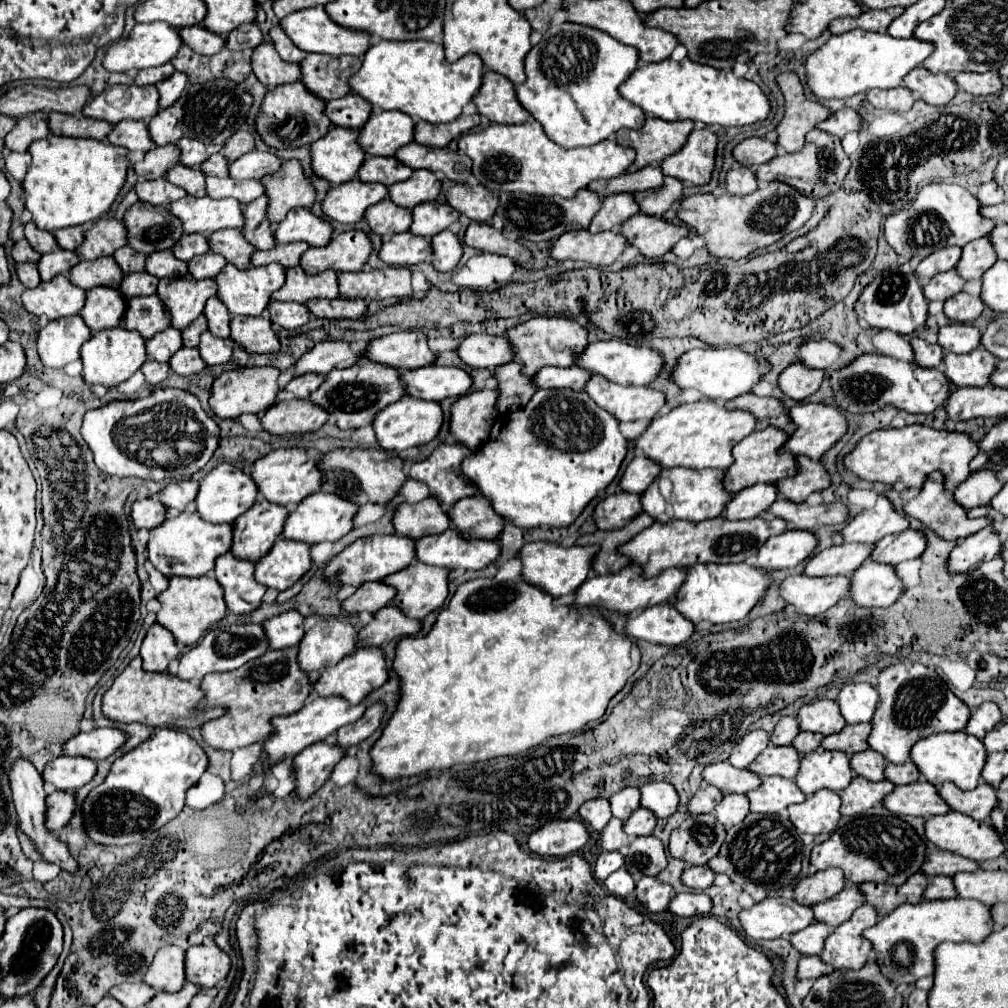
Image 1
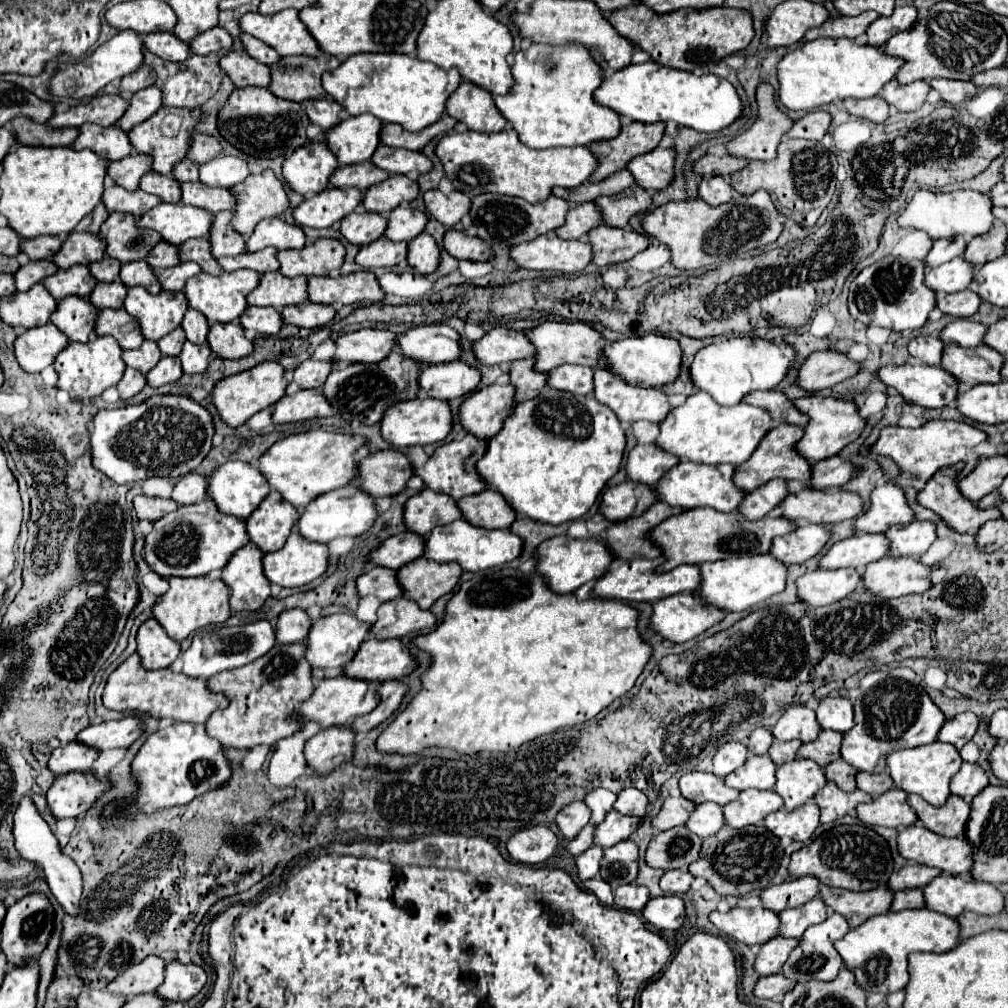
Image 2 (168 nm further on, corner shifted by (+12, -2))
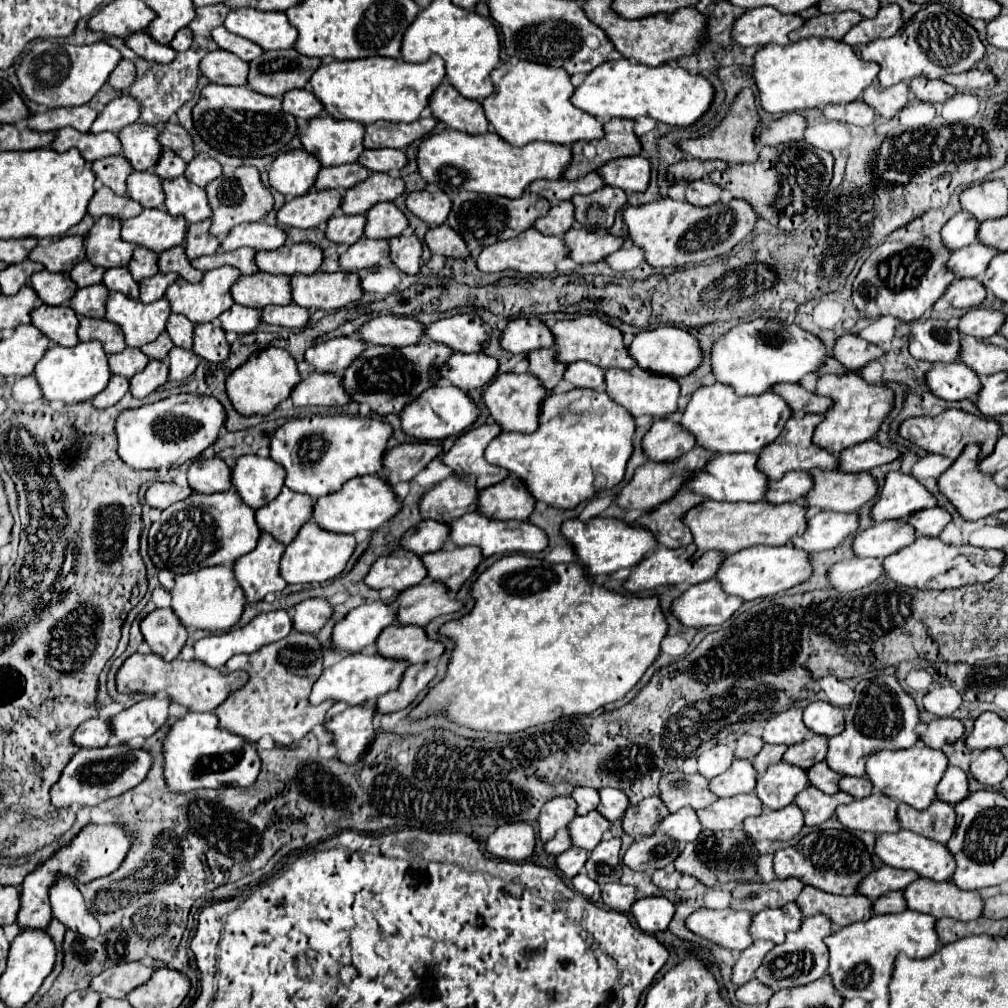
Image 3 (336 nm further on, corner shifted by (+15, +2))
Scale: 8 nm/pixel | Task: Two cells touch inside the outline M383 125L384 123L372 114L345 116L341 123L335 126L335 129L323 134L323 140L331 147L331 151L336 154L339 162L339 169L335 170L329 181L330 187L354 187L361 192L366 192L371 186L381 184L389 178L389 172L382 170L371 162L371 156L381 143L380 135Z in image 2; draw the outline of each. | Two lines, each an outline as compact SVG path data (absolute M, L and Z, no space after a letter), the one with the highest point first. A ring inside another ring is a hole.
M372 114L345 116L322 138L336 154L339 165L358 164L371 159L381 143L384 123Z
M370 159L358 164L339 165L339 169L332 174L329 185L334 188L354 187L366 192L371 186L387 180L389 176L389 172L375 166Z

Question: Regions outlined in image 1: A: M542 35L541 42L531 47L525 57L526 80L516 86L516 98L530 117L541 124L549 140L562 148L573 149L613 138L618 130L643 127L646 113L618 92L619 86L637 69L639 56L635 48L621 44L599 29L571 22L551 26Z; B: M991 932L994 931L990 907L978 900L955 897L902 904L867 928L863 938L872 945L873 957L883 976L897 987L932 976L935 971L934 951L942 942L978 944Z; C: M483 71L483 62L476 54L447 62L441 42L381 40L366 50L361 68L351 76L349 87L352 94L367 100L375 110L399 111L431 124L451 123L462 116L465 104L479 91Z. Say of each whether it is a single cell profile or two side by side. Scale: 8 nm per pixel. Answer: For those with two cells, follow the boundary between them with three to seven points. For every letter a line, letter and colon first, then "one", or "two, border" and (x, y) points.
A: one
B: one
C: one

